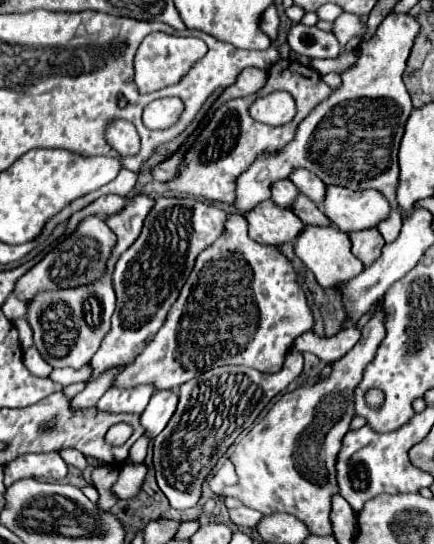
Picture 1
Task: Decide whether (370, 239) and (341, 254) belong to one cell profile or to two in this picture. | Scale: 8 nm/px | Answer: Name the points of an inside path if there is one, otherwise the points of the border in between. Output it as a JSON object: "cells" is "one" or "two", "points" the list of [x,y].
{"cells":"two","points":[[349,233],[350,240],[352,243],[352,252],[354,253],[354,256],[356,256],[356,258],[358,258],[358,260],[362,262],[363,269]]}

